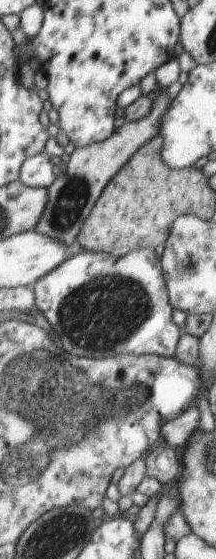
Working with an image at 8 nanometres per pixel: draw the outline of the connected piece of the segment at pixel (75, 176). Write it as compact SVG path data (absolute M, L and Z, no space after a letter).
M167 90L165 94L157 94L154 96L154 106L149 116L139 121L127 121L104 142L77 148L70 155L69 162L65 164L67 174L61 173L47 188L47 205L33 231L51 239L58 239L67 247L71 246L78 238L83 224L91 215L107 184L119 173L119 170L123 169L123 166L127 165L131 156L141 146L151 141L159 133L160 119L171 103L172 100L169 99Z

